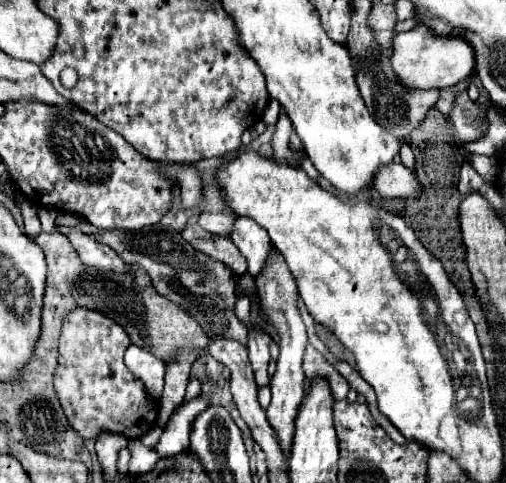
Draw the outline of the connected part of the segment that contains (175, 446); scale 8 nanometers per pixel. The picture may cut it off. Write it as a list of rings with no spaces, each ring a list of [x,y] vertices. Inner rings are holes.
[[[197,396],[181,406],[179,412],[175,412],[163,430],[163,436],[159,438],[159,444],[155,450],[163,456],[177,456],[181,452],[189,450],[189,422],[199,414],[199,410],[207,408],[207,400],[203,396]]]

